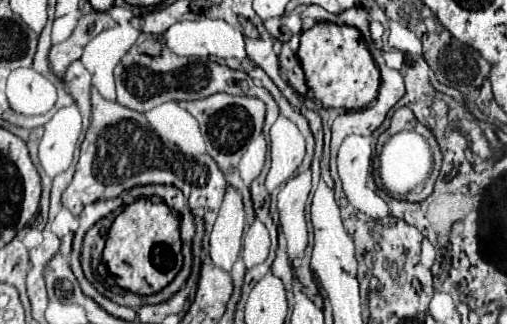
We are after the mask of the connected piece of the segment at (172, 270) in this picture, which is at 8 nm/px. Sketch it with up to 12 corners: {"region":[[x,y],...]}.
{"region":[[125,205],[103,261],[121,289],[161,291],[183,267],[179,215]]}

